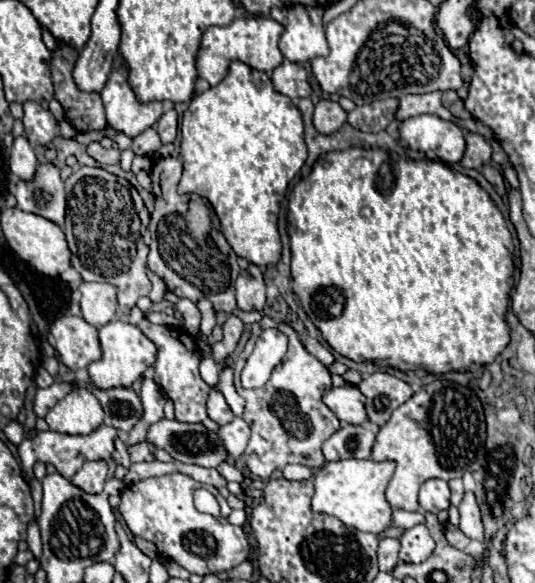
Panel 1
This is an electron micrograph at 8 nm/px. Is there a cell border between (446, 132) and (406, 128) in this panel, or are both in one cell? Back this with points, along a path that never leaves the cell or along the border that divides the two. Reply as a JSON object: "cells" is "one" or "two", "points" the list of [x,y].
{"cells":"one","points":[[426,125]]}

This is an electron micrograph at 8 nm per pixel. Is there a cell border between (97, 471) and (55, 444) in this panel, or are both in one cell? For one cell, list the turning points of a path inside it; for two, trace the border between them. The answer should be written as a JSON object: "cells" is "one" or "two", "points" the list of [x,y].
{"cells":"two","points":[[71,481],[73,479],[73,476],[75,476],[75,474],[83,467],[83,464],[88,463],[88,461],[104,460],[110,463]]}

